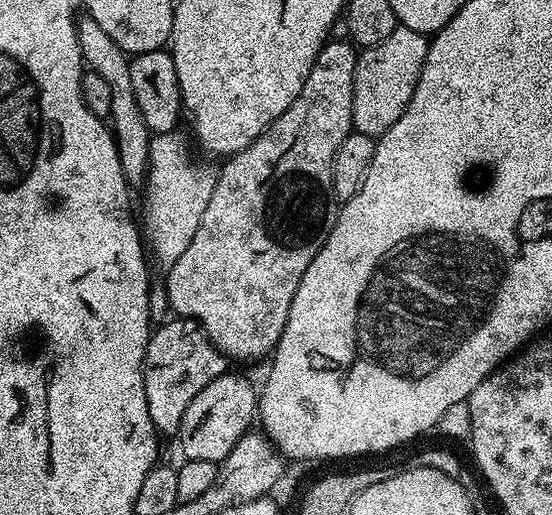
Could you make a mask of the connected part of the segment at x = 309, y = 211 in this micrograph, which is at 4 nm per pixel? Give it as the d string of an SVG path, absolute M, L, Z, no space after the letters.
M329 40L314 59L314 67L310 75L306 75L306 83L302 83L302 91L278 119L274 119L272 126L254 143L247 145L242 151L231 154L228 161L220 169L220 174L215 174L215 185L213 193L210 195L210 203L206 206L206 211L202 213L201 222L198 225L198 231L194 234L189 247L183 252L182 257L178 259L171 268L167 270L168 275L168 301L172 304L172 313L194 319L204 328L204 334L212 340L212 346L219 349L225 357L236 361L256 361L259 357L267 358L275 350L280 342L282 331L286 327L286 319L290 315L290 303L294 303L294 291L298 291L298 283L302 283L302 275L306 275L306 267L318 255L318 251L324 245L324 240L330 235L330 231L336 222L338 212L338 198L332 191L332 164L336 158L338 147L342 147L342 141L353 132L352 108L354 107L355 97L355 69L357 67L358 49L351 40L344 41Z

